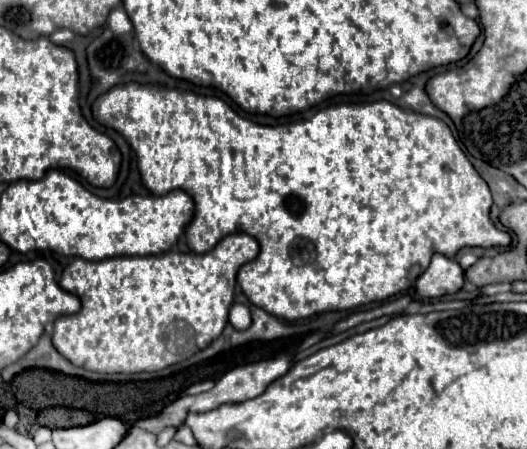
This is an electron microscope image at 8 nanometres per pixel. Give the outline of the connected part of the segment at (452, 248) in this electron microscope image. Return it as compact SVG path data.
M123 84L111 88L107 94L99 96L97 102L93 104L93 116L95 120L113 130L117 130L129 144L135 148L137 154L137 164L141 172L143 184L153 192L153 194L167 194L169 190L185 190L193 202L195 202L195 218L193 222L185 228L185 238L191 250L197 254L207 254L217 246L217 242L223 236L245 232L253 236L259 246L261 254L253 260L241 266L239 270L239 286L251 304L263 308L265 312L285 318L285 320L301 320L309 318L313 314L329 312L329 310L349 310L357 308L369 302L383 302L395 294L401 294L409 290L415 280L427 270L429 258L433 254L443 254L447 258L453 258L461 248L465 246L481 246L481 248L491 248L491 246L509 246L511 236L507 232L501 232L495 228L491 222L489 210L493 206L493 198L489 192L487 182L477 174L473 164L460 148L458 142L453 138L449 126L433 116L417 114L411 110L403 110L391 102L373 102L373 104L339 104L339 106L329 106L321 112L317 112L309 120L301 122L291 122L289 124L279 124L279 126L259 126L243 116L239 116L229 104L225 104L219 98L207 98L207 96L197 96L191 92L179 94L177 90L165 90L161 86L141 86L141 84Z

